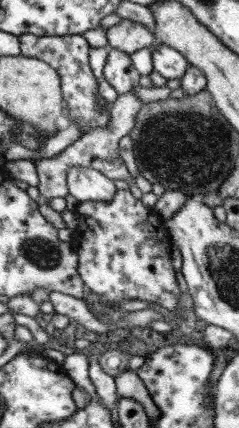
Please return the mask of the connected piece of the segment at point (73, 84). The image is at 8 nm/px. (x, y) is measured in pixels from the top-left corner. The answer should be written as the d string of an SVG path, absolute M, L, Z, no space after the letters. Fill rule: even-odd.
M23 33L18 36L18 45L21 55L42 60L57 72L61 96L67 103L67 118L81 130L81 134L93 128L103 128L109 122L110 108L107 104L105 107L98 106L103 98L97 93L95 77L87 64L87 50L90 46L82 35L35 36Z

